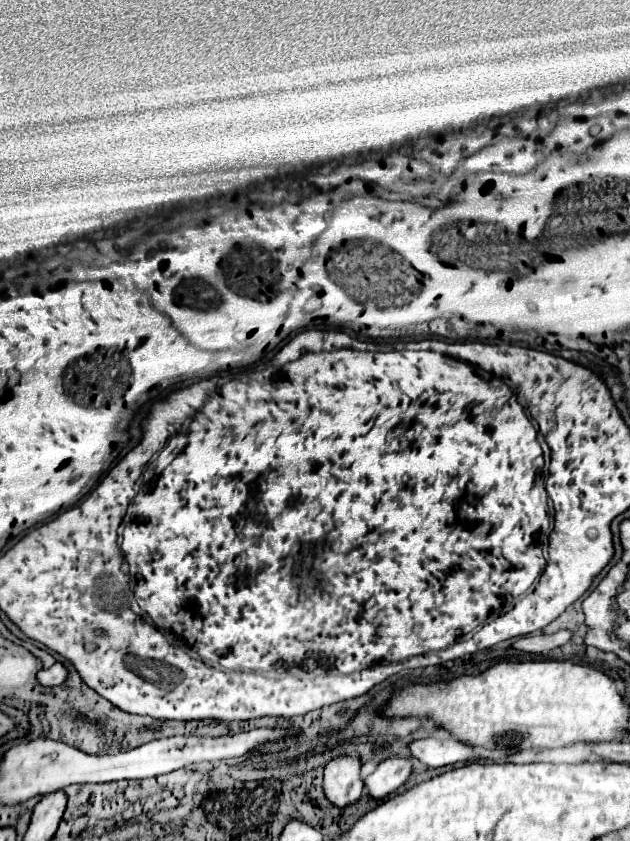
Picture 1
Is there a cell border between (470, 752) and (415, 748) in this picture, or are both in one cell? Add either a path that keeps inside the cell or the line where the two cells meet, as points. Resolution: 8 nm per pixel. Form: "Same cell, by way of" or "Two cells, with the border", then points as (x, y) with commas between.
Same cell, by way of (451, 750)

